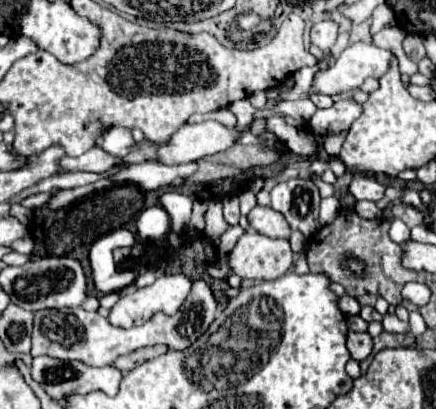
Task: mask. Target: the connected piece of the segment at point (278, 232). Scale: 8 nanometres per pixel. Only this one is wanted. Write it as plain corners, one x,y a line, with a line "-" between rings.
254,207
248,213
248,223
252,229
256,229
258,233
272,237
272,239
288,239
290,237
290,227
286,223
286,219
282,217
282,213
270,209
270,207

